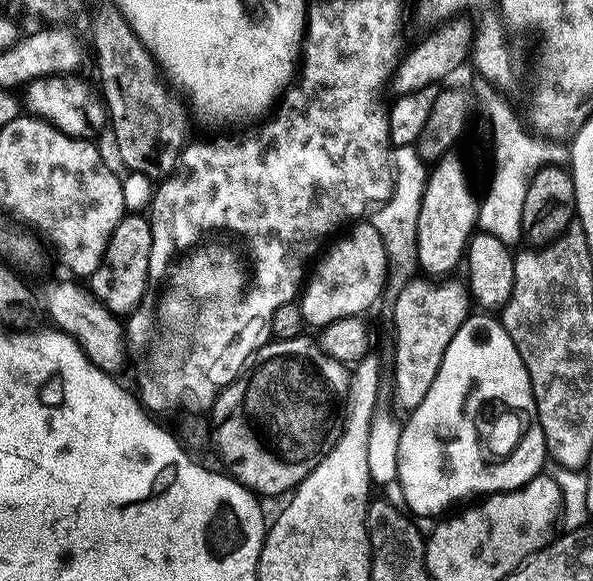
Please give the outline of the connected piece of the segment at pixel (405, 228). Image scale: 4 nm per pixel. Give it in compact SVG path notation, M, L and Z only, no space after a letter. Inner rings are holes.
M399 145L392 151L393 167L395 170L395 186L390 199L378 211L379 220L374 221L374 225L378 233L381 234L382 240L385 242L387 252L387 280L384 284L384 292L382 295L382 303L387 306L394 305L395 300L400 296L401 290L405 288L408 282L414 279L418 271L417 242L416 242L416 226L417 218L420 214L420 202L423 201L423 194L426 188L426 177L417 176L417 172L413 170L415 162L419 159L418 151L414 148L405 148ZM413 172L415 178L411 180L407 174Z

